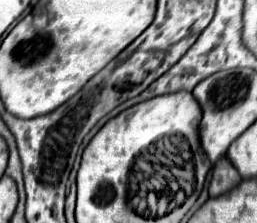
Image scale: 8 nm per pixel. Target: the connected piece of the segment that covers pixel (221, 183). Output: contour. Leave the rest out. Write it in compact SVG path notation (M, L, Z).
M220 159L220 163L214 165L212 171L212 181L210 181L210 197L218 197L228 193L230 189L234 189L240 183L240 175L238 171L228 163L228 159Z

